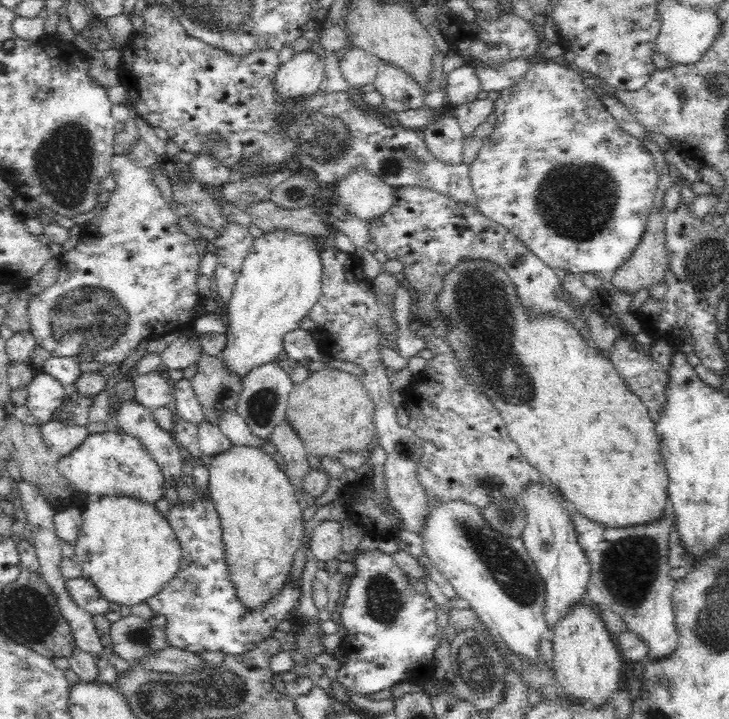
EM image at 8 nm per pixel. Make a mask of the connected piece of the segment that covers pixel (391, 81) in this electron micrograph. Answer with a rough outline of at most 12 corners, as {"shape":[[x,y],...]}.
{"shape":[[379,60],[373,82],[395,113],[425,106],[409,74]]}

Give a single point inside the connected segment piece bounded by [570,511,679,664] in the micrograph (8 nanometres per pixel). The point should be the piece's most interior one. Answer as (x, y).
(629, 567)

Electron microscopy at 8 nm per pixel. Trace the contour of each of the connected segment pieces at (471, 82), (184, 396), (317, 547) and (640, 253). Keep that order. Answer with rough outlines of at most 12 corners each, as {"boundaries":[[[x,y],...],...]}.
{"boundaries":[[[475,70],[446,76],[448,108],[482,97]],[[188,379],[172,383],[174,420],[194,426],[205,420],[202,405]],[[324,520],[312,530],[310,554],[336,559],[346,524]],[[665,199],[632,256],[613,272],[616,290],[636,293],[665,276]]]}

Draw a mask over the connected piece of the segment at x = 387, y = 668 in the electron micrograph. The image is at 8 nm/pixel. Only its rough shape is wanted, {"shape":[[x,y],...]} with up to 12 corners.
{"shape":[[390,553],[354,560],[335,679],[385,695],[434,677],[436,606]]}

